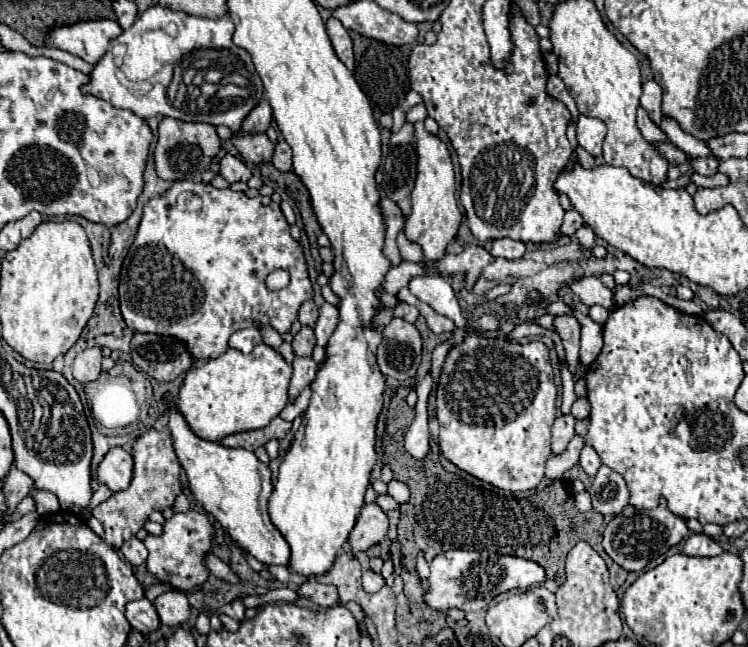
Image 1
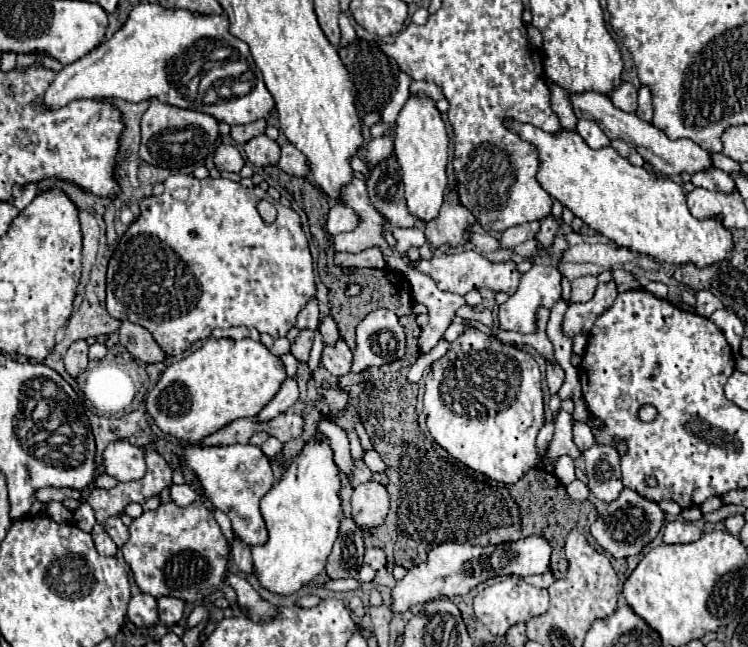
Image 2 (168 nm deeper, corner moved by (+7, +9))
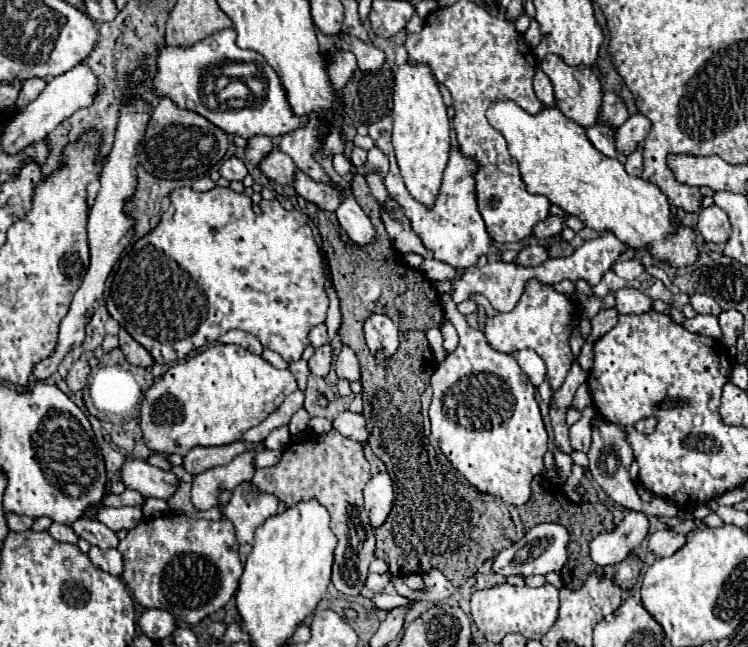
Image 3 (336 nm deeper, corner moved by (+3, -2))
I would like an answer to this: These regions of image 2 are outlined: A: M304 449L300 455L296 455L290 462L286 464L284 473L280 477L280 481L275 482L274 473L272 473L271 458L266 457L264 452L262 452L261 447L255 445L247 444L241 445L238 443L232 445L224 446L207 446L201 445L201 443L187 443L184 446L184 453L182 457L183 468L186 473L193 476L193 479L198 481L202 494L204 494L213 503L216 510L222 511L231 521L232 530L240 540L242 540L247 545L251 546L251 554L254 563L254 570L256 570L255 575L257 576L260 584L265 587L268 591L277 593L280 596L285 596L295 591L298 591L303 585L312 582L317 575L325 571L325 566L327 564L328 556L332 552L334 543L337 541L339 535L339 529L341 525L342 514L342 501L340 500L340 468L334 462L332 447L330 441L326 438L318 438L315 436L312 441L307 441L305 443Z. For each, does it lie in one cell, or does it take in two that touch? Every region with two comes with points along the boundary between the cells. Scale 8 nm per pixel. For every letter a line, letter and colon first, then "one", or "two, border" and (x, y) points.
A: two, border (275, 482), (259, 500), (259, 510), (267, 529), (267, 541), (251, 548)

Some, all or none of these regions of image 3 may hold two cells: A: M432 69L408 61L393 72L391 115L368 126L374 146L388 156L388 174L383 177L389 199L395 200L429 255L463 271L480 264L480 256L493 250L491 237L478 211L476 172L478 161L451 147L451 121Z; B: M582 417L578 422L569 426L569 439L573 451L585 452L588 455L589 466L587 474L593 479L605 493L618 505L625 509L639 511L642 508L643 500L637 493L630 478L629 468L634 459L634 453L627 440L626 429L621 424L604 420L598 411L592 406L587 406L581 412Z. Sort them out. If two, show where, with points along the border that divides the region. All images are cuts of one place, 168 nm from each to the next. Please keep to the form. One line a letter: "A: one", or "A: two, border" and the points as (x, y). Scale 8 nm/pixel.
A: two, border (391, 115), (390, 139), (400, 178), (417, 201), (428, 206), (433, 203), (450, 146)
B: two, border (595, 411), (589, 422), (591, 442), (587, 452)

